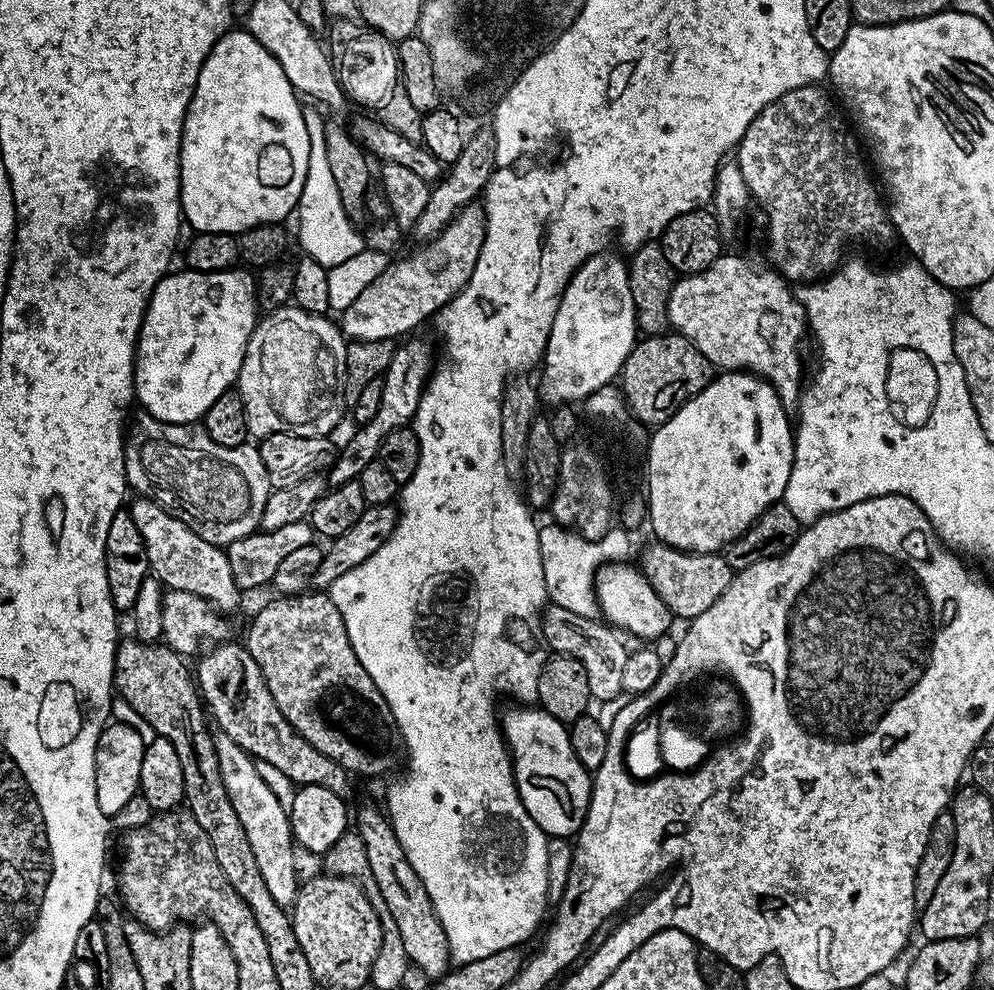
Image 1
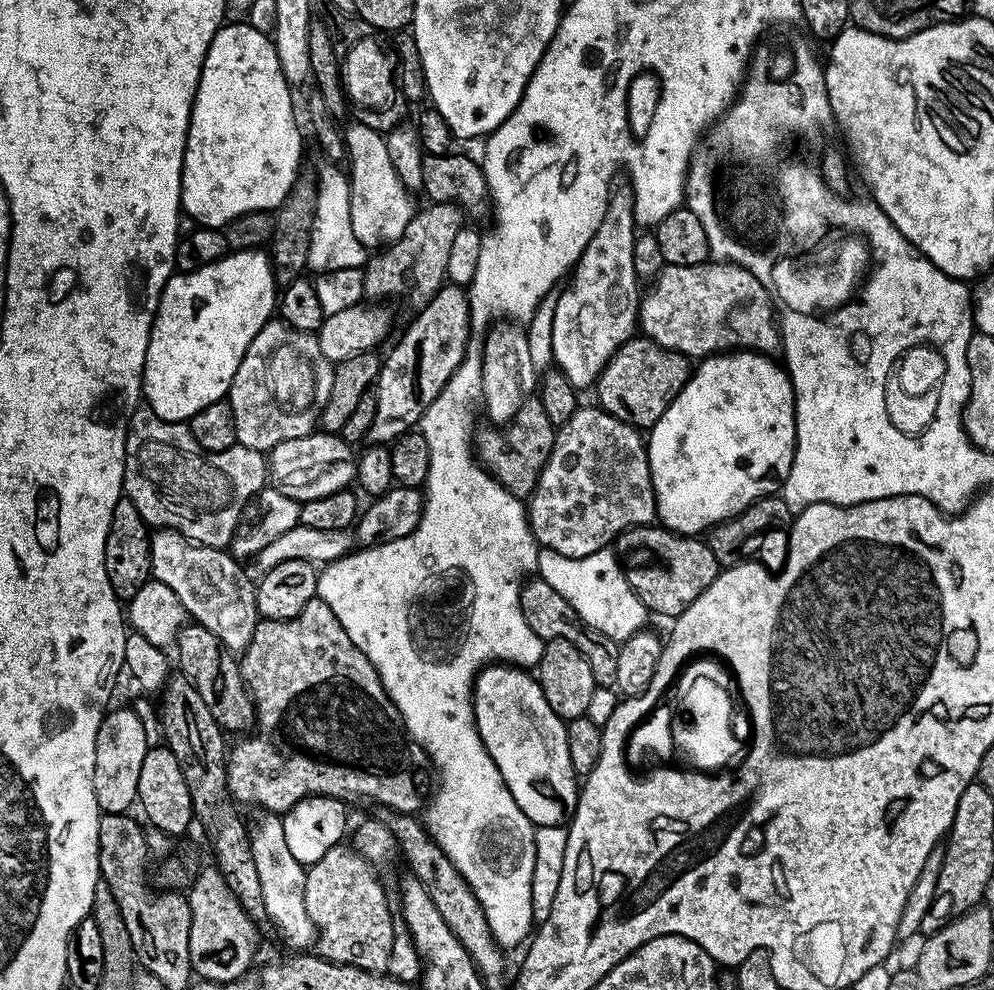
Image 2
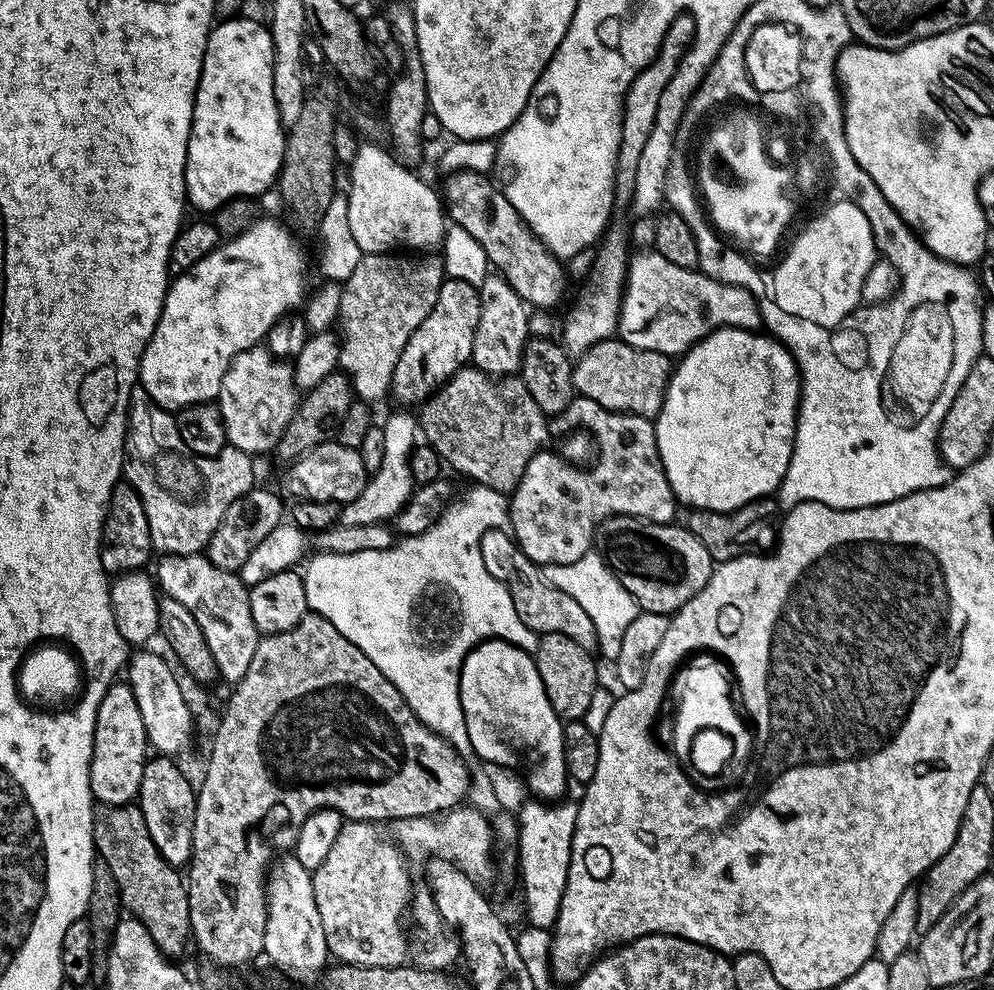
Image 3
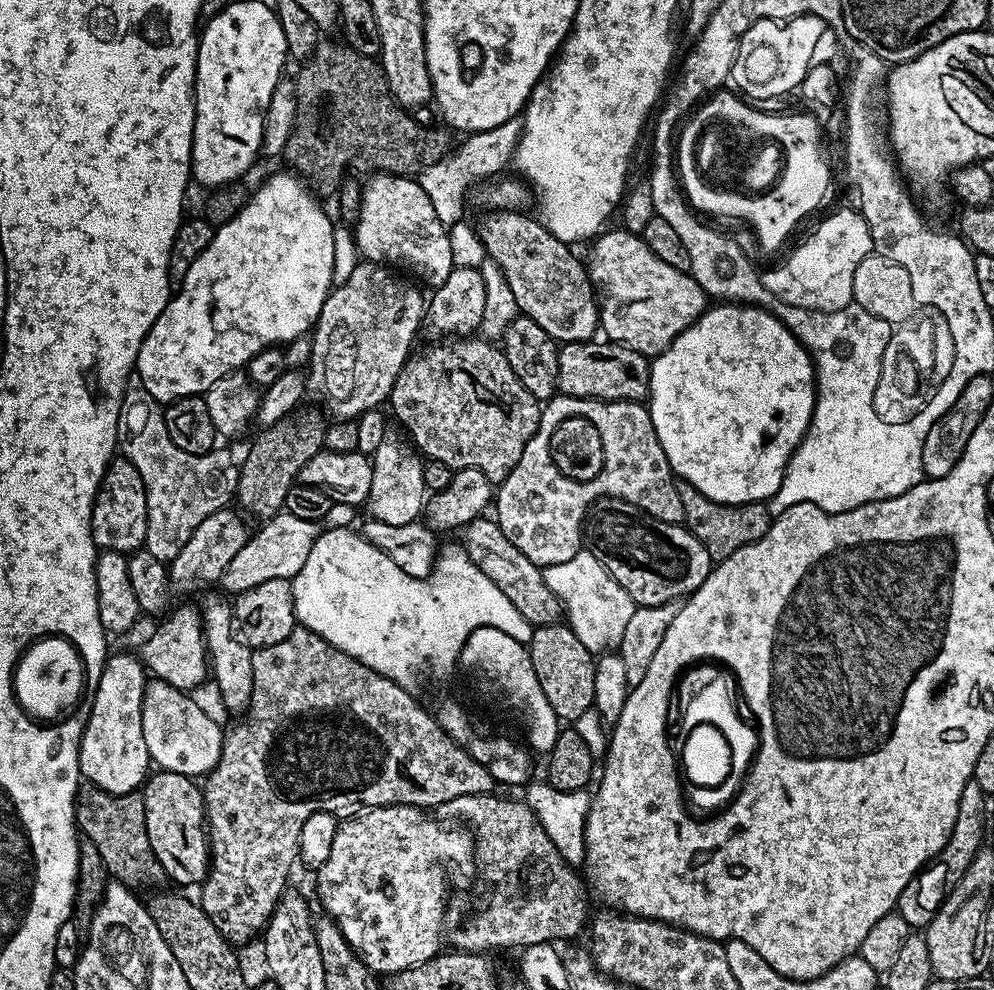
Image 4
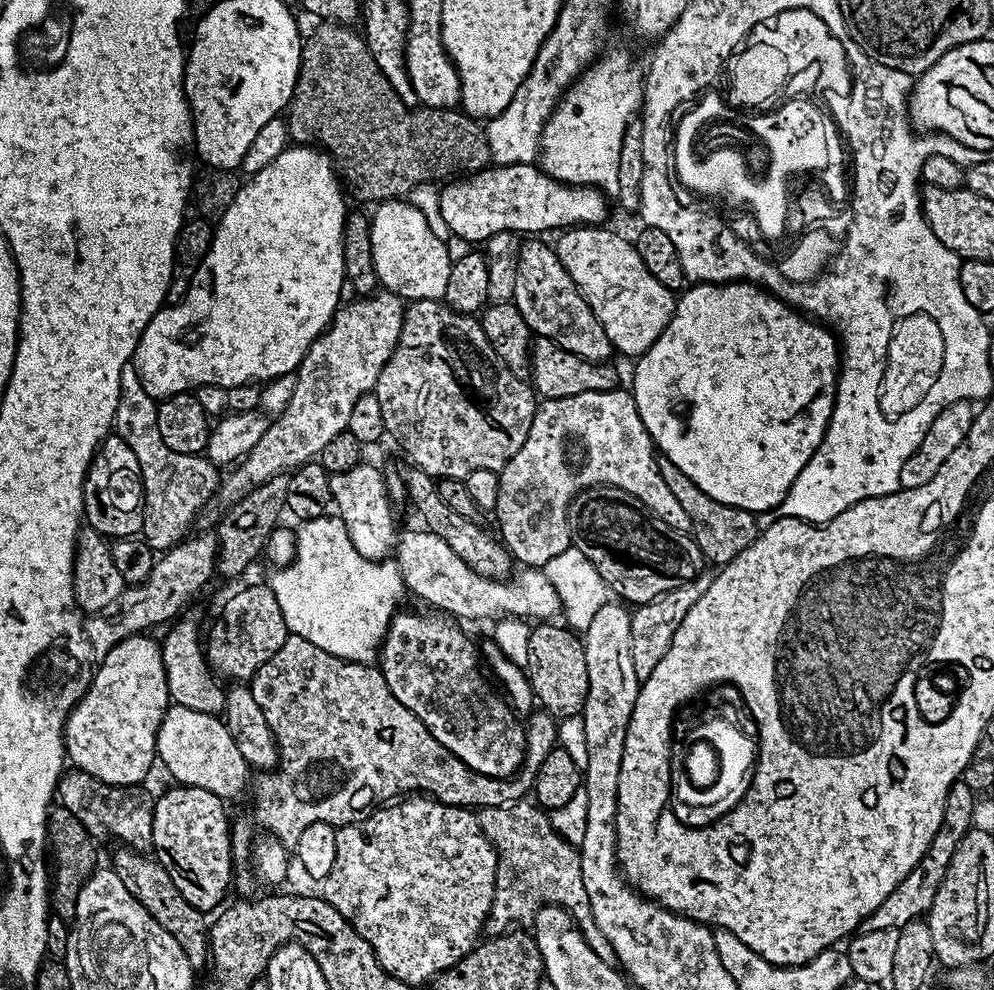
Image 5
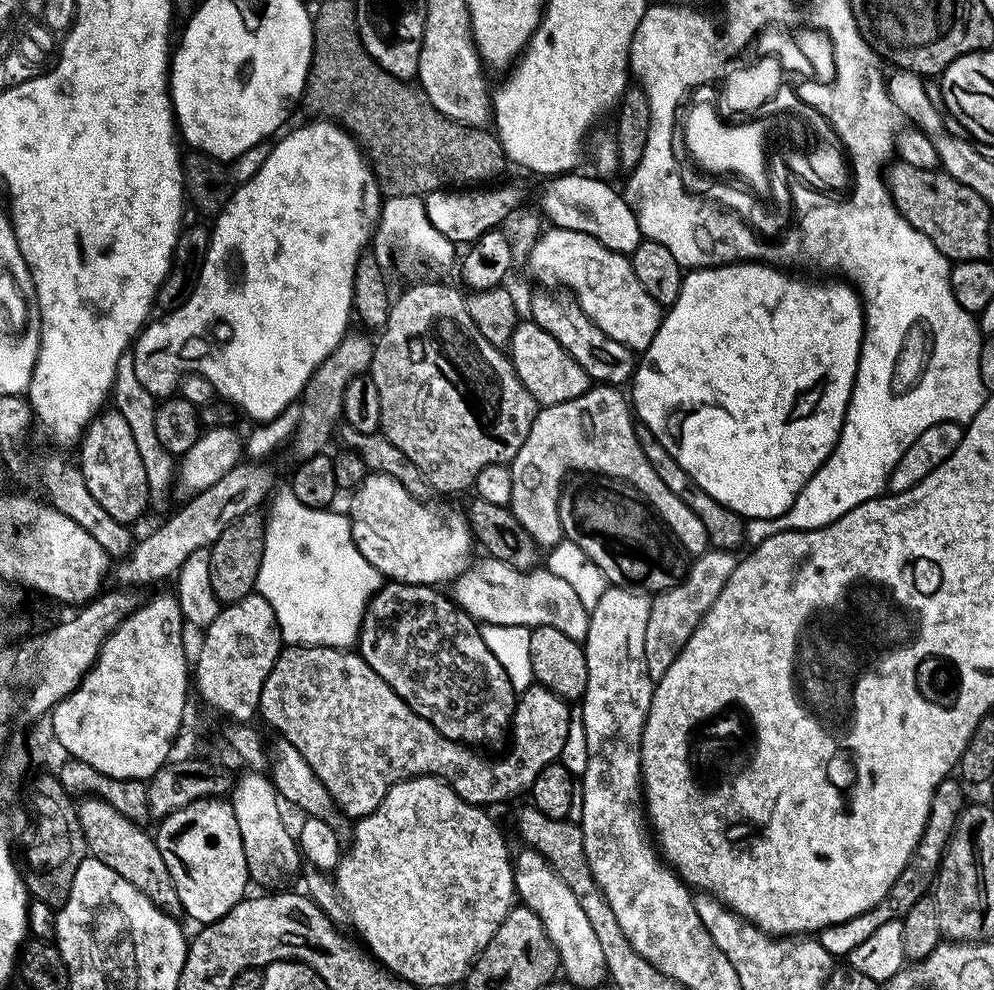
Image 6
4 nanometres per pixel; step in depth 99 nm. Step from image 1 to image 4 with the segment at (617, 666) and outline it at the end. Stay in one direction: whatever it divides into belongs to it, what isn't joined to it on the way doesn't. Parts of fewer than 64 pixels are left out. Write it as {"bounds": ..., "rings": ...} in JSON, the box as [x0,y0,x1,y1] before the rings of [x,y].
{"bounds":[462,518,561,626],"rings":[[[481,518],[470,522],[462,530],[462,536],[462,547],[468,552],[474,566],[478,566],[478,570],[482,570],[482,574],[486,574],[490,582],[494,582],[494,586],[498,586],[498,590],[502,590],[502,594],[514,602],[522,618],[526,618],[533,626],[554,624],[561,619],[560,600],[554,590],[546,586],[542,569],[530,562],[530,558],[526,558],[526,554],[522,554],[522,550],[518,550],[510,538],[506,538],[506,534],[502,534],[495,519]]]}

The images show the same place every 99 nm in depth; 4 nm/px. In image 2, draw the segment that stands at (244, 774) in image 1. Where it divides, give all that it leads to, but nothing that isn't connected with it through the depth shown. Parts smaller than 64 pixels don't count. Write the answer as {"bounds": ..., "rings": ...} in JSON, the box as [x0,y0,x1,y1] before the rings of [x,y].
{"bounds":[250,814,318,950],"rings":[[[276,814],[261,815],[256,829],[250,832],[252,842],[252,861],[258,870],[258,882],[262,882],[262,900],[266,906],[270,924],[280,931],[280,936],[292,950],[308,950],[317,943],[318,933],[310,914],[306,914],[306,868],[290,854],[286,846],[286,830],[283,819]]]}

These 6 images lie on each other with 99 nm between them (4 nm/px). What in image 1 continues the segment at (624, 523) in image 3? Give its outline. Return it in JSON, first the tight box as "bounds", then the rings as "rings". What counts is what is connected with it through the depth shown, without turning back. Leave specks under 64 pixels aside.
{"bounds":[638,543,734,622],"rings":[[[651,543],[645,546],[638,567],[650,586],[654,586],[658,598],[666,602],[673,617],[680,619],[681,616],[684,622],[691,622],[698,614],[706,614],[706,610],[710,610],[710,606],[714,606],[714,602],[726,594],[734,570],[725,562],[723,555],[714,552],[683,552],[668,544]]]}

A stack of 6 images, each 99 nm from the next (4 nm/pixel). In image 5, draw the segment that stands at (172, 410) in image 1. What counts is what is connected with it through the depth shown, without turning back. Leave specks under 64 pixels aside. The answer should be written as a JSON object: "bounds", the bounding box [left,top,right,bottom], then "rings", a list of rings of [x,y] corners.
{"bounds":[131,146,346,402],"rings":[[[289,146],[285,152],[278,154],[270,166],[251,173],[241,183],[234,202],[226,210],[226,214],[215,225],[212,233],[212,244],[208,248],[206,258],[198,266],[194,274],[188,293],[176,304],[168,304],[154,314],[154,318],[146,326],[138,346],[134,350],[131,363],[136,368],[138,382],[146,389],[152,399],[159,402],[167,396],[177,396],[180,392],[187,392],[214,384],[225,390],[239,384],[253,382],[267,382],[277,376],[290,374],[300,367],[306,350],[310,350],[312,343],[323,334],[337,308],[341,307],[340,295],[346,291],[346,279],[343,264],[343,226],[346,213],[344,206],[344,192],[341,177],[338,175],[331,156],[316,146]]]}

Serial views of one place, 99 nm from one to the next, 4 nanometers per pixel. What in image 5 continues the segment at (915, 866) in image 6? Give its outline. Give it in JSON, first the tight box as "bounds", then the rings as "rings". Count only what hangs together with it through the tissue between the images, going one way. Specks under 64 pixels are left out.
{"bounds":[860,778,978,932],"rings":[[[963,778],[956,780],[954,786],[950,786],[942,814],[942,826],[938,826],[938,834],[934,834],[934,842],[930,842],[926,854],[920,859],[916,869],[906,874],[906,878],[902,878],[902,882],[898,882],[898,886],[894,886],[894,890],[886,894],[886,902],[882,902],[878,910],[874,910],[860,923],[860,932],[887,928],[900,929],[906,926],[906,922],[927,917],[928,911],[932,909],[934,894],[938,894],[938,886],[942,886],[942,878],[946,878],[946,870],[958,850],[958,844],[974,826],[975,820],[972,819],[976,816],[976,800],[978,800],[977,793],[972,792],[970,786],[966,786]]]}

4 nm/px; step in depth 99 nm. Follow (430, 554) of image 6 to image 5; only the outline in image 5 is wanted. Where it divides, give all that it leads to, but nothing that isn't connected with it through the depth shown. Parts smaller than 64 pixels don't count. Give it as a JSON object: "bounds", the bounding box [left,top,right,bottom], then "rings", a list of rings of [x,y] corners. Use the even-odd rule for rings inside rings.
{"bounds":[330,462,398,561],"rings":[[[361,462],[354,470],[334,472],[330,475],[330,494],[332,504],[339,519],[344,521],[346,530],[358,550],[368,560],[383,561],[384,556],[393,551],[398,539],[396,516],[392,513],[394,503],[388,496],[385,473],[369,462]],[[340,511],[340,512],[339,512]]]}

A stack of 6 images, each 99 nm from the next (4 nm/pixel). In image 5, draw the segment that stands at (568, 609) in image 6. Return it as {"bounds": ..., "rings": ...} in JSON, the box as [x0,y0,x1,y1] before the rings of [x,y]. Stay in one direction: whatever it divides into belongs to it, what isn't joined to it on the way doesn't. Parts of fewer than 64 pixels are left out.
{"bounds":[394,531,561,622],"rings":[[[419,531],[399,533],[394,545],[394,563],[404,578],[405,589],[425,600],[428,603],[425,605],[461,621],[484,620],[495,612],[504,612],[500,614],[527,618],[532,622],[548,622],[555,617],[552,616],[555,612],[557,615],[561,611],[558,590],[554,590],[543,570],[525,567],[520,570],[524,572],[517,571],[511,578],[491,580],[470,570],[470,566],[466,566],[466,562],[462,562],[462,558],[438,538],[438,534]]]}

